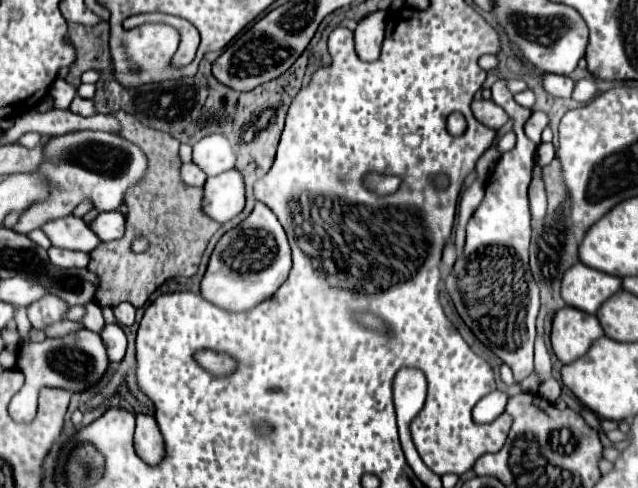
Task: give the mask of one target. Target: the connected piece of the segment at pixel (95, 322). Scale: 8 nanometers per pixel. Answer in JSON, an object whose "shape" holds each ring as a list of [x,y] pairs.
{"shape":[[[87,304],[87,314],[85,314],[85,318],[81,320],[81,324],[85,326],[85,328],[89,328],[89,330],[93,330],[93,332],[101,332],[103,330],[103,326],[105,326],[105,322],[103,322],[103,316],[101,316],[101,308],[97,306],[97,304]]]}

